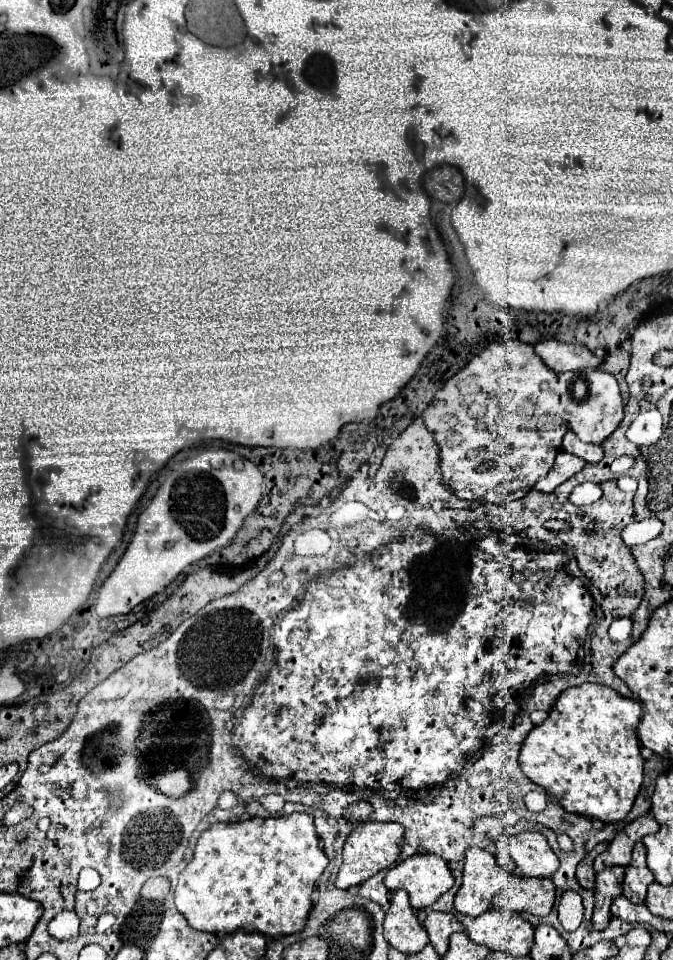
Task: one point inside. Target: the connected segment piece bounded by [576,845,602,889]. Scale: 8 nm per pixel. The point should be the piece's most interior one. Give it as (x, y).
(585, 873)

